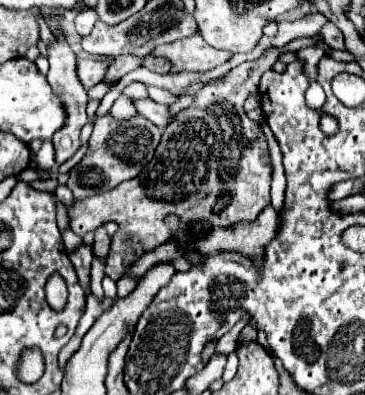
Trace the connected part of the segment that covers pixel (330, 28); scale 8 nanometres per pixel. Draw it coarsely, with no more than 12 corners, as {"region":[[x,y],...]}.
{"region":[[333,23],[323,25],[321,33],[329,47],[343,49],[343,34]]}

